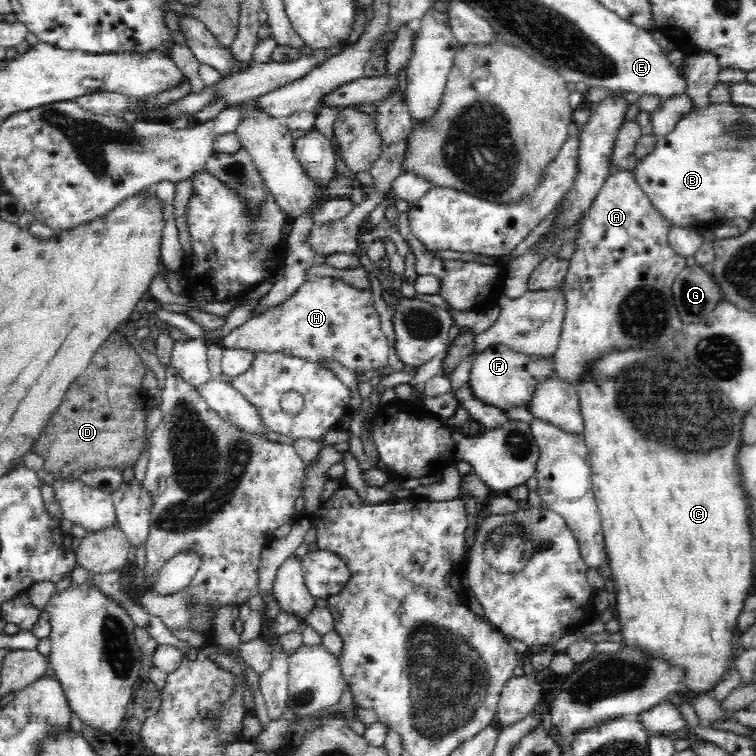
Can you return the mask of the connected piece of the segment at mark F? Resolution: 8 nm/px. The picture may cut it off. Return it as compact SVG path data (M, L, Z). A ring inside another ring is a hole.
M490 344L475 355L467 383L477 400L505 413L515 408L528 408L538 384L554 375L555 362L552 356L532 358L512 350L508 345Z

